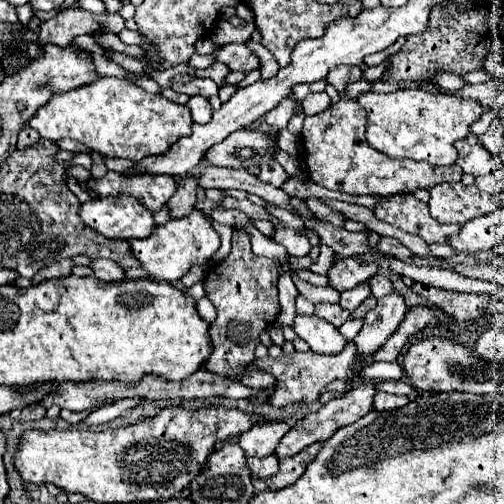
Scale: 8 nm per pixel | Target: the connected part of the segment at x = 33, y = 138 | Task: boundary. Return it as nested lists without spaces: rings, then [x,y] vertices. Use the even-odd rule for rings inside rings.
[[[24,127],[24,129],[22,129],[22,133],[18,135],[18,145],[16,145],[16,149],[20,149],[20,151],[26,151],[28,147],[36,145],[38,141],[40,141],[40,135],[38,135],[38,131],[36,131],[36,129],[32,129],[32,127]]]

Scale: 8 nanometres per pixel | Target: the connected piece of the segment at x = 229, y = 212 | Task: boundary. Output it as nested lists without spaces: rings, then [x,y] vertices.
[[[214,207],[210,215],[212,215],[212,219],[214,219],[214,221],[218,221],[218,223],[222,223],[222,225],[236,225],[236,223],[246,225],[246,223],[252,223],[252,219],[250,219],[248,215],[244,215],[244,213],[236,211],[236,209],[222,209],[222,207]]]

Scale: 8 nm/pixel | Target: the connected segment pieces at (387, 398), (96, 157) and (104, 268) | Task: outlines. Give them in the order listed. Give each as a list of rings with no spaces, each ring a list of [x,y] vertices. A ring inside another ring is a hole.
[[[376,393],[374,397],[374,407],[378,411],[390,411],[390,409],[398,409],[404,407],[408,403],[408,397],[400,397],[400,395],[392,395],[392,393]]]
[[[89,151],[88,155],[93,160],[93,166],[91,169],[92,177],[103,177],[108,171],[104,164],[104,156],[95,151]]]
[[[92,259],[88,267],[94,271],[94,277],[100,281],[122,281],[124,279],[124,271],[112,261]]]

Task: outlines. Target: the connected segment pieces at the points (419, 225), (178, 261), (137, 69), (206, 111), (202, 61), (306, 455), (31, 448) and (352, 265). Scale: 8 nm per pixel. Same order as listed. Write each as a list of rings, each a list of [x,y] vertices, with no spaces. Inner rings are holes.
[[[412,193],[380,197],[372,211],[380,221],[386,221],[406,233],[420,235],[426,243],[446,243],[450,237],[458,235],[462,227],[434,221],[428,213],[428,205],[418,201]]]
[[[194,209],[188,217],[172,219],[166,225],[156,227],[156,233],[146,239],[128,239],[132,255],[138,259],[140,267],[146,271],[146,275],[154,281],[168,281],[174,283],[182,279],[190,267],[198,263],[206,263],[220,247],[220,237],[212,229],[210,221],[204,219],[204,213],[200,209]]]
[[[106,51],[106,55],[108,55],[110,59],[114,59],[116,63],[120,63],[124,69],[128,69],[132,75],[144,75],[144,73],[146,73],[144,65],[142,65],[138,59],[130,59],[130,57],[126,57],[126,55],[122,55],[122,53],[114,53],[114,51]]]
[[[202,95],[190,97],[186,105],[188,105],[190,113],[192,113],[194,123],[206,123],[206,121],[210,119],[210,115],[212,115],[212,105],[210,105],[210,101],[208,101],[206,97],[202,97]]]
[[[216,50],[208,55],[194,53],[190,59],[190,65],[197,69],[205,69],[215,62]]]
[[[312,443],[308,445],[306,449],[302,449],[298,455],[294,457],[286,457],[286,459],[280,459],[280,469],[276,475],[270,477],[270,483],[274,489],[284,489],[288,485],[292,485],[306,469],[308,463],[312,463],[318,455],[318,451],[322,449],[322,443]]]
[[[170,407],[162,409],[152,419],[138,421],[124,429],[106,429],[100,433],[88,429],[50,429],[50,431],[26,431],[20,439],[18,453],[14,457],[14,465],[24,481],[30,483],[54,483],[68,493],[82,493],[98,503],[128,503],[128,501],[162,501],[176,497],[202,469],[208,453],[214,443],[226,439],[230,435],[248,431],[260,419],[258,415],[244,415],[240,409],[182,409]]]
[[[344,257],[344,259],[338,259],[338,263],[330,267],[330,271],[328,271],[330,285],[338,291],[352,289],[358,283],[370,281],[378,273],[378,269],[380,267],[376,261],[366,263],[366,261],[358,261],[352,257]]]

